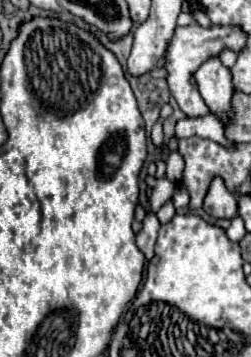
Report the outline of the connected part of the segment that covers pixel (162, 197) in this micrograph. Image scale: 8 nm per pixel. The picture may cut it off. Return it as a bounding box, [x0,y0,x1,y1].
[145,176,175,213]

